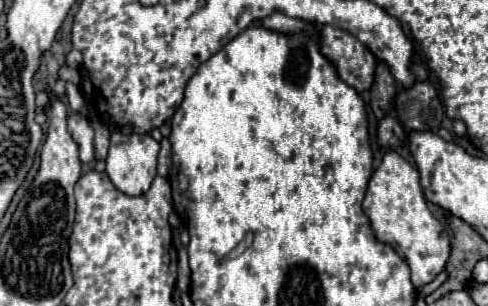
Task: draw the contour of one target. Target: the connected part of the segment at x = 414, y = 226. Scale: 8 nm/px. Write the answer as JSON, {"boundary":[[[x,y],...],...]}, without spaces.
{"boundary":[[[393,150],[383,156],[367,184],[367,194],[361,206],[371,220],[377,240],[393,246],[393,250],[409,264],[415,288],[431,282],[439,272],[445,270],[451,252],[449,234],[445,226],[429,212],[419,184],[419,172],[403,156]]]}

